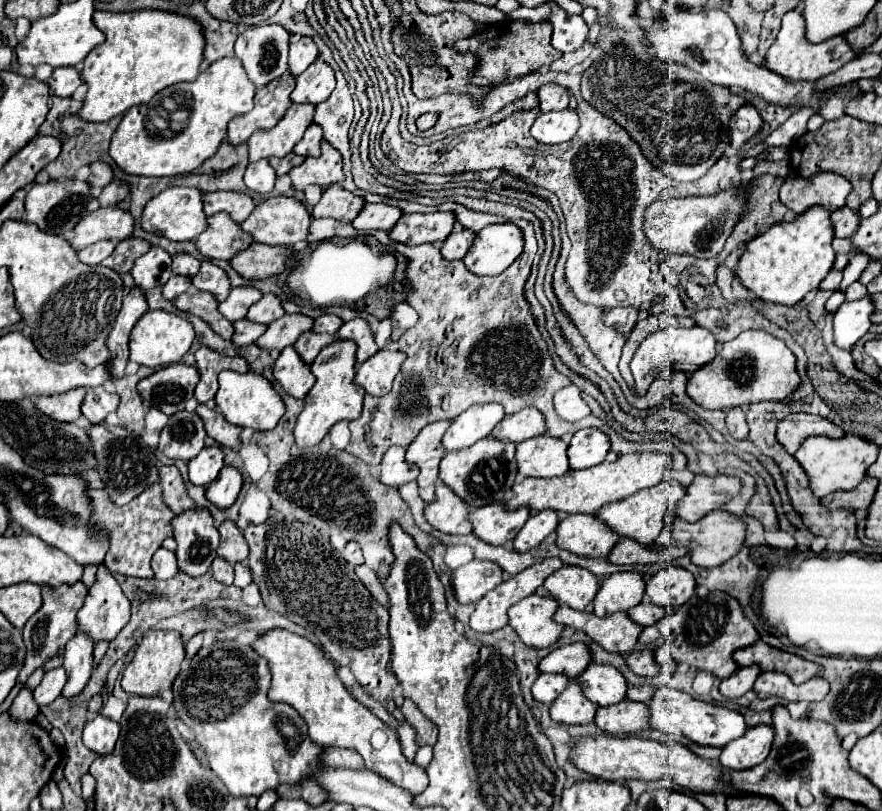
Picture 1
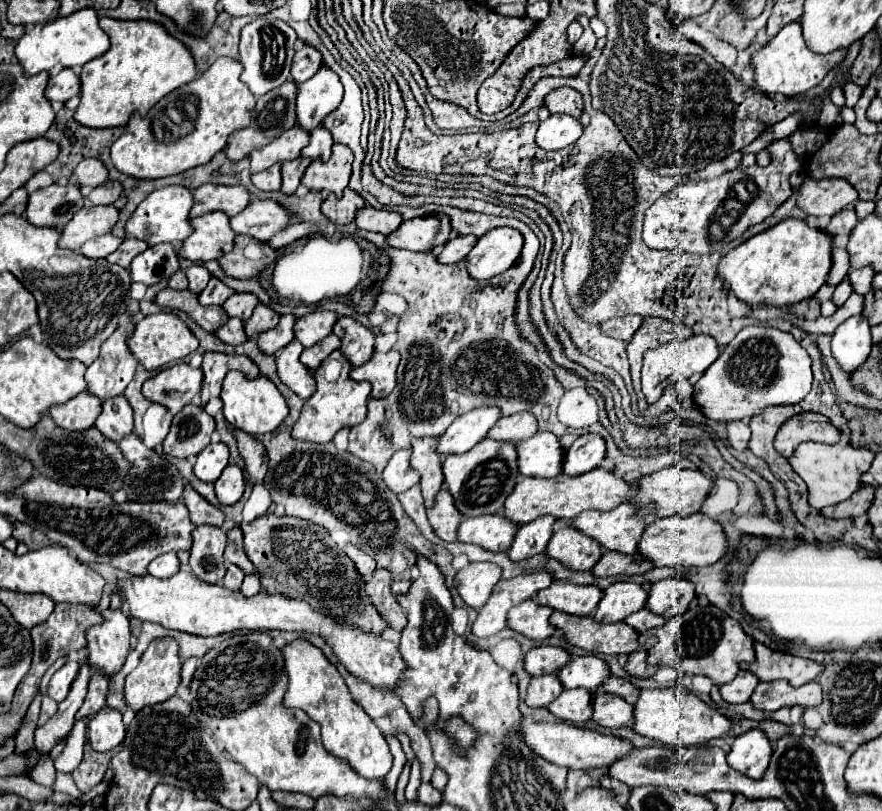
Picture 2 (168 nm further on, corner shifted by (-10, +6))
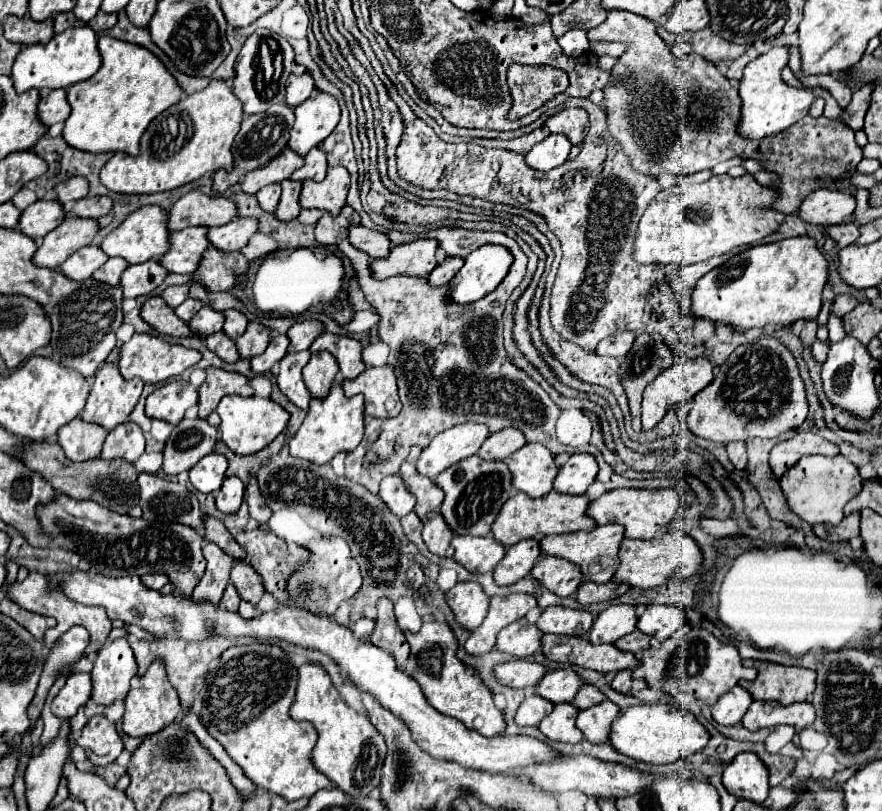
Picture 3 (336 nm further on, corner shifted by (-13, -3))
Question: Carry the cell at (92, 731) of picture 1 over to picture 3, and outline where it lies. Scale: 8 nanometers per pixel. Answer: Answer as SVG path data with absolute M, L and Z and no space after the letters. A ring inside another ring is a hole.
M106 716L90 718L76 744L86 752L94 766L112 764L124 750L124 742L116 730L116 724Z

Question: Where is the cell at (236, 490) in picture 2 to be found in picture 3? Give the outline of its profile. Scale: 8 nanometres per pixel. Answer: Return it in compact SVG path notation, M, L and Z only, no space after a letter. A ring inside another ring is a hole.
M236 476L226 478L222 488L216 494L218 510L224 512L224 514L234 514L234 512L238 512L242 500L244 500L244 484L242 484L242 480L236 478Z

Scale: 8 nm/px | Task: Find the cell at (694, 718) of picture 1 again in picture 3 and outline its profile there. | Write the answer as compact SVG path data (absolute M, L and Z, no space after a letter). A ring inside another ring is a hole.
M640 704L628 708L612 726L610 744L634 760L648 764L670 764L700 752L710 740L708 730L694 718L672 704Z

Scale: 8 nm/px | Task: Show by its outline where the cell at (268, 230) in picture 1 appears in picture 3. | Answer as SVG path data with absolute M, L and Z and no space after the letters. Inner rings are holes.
M234 218L224 226L210 228L208 238L212 246L232 252L242 250L256 232L258 232L258 218Z

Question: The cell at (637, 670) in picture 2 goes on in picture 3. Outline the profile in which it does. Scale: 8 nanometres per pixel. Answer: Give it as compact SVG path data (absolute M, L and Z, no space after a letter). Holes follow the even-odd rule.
M620 670L620 674L616 674L614 680L612 680L612 688L622 692L622 694L628 694L628 696L638 694L646 686L648 684L644 680L634 680L632 678L632 670Z

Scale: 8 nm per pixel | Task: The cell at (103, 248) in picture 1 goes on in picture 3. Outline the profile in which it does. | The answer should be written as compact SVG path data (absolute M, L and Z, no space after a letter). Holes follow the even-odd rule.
M84 246L84 248L80 248L78 252L74 252L74 254L60 266L60 270L62 270L68 278L84 280L84 278L92 276L94 270L100 268L106 260L108 260L108 254L104 254L104 250L100 250L98 246Z

